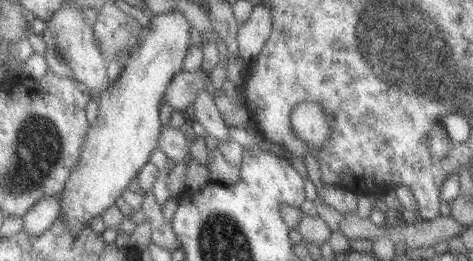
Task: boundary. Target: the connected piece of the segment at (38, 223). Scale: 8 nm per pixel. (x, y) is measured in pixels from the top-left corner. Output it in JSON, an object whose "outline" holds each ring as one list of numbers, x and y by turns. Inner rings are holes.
{"outline":[[60,194,38,200,21,216,22,227,28,236,40,236,59,217]]}

